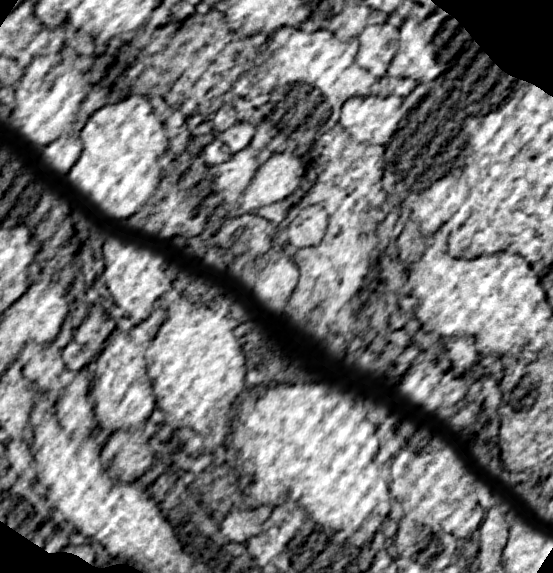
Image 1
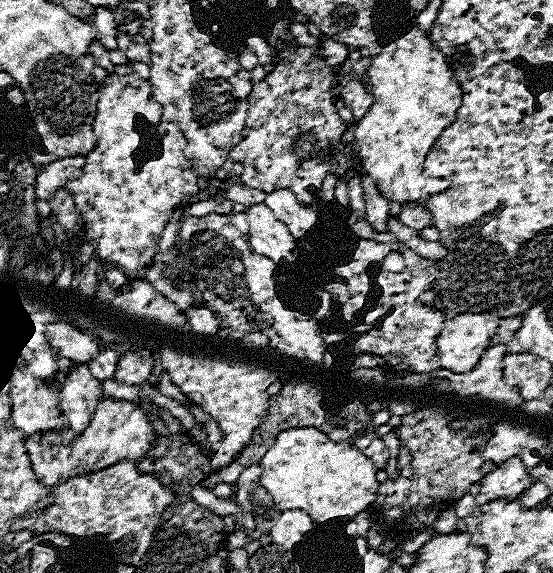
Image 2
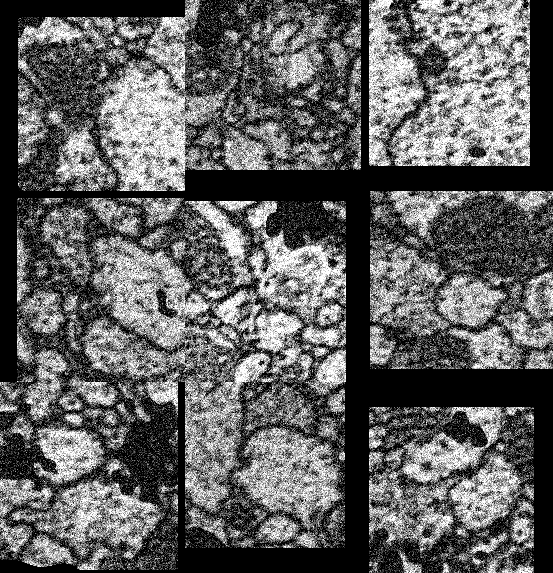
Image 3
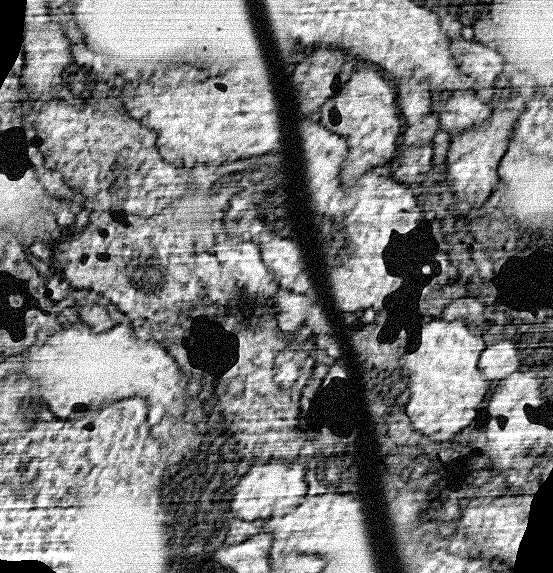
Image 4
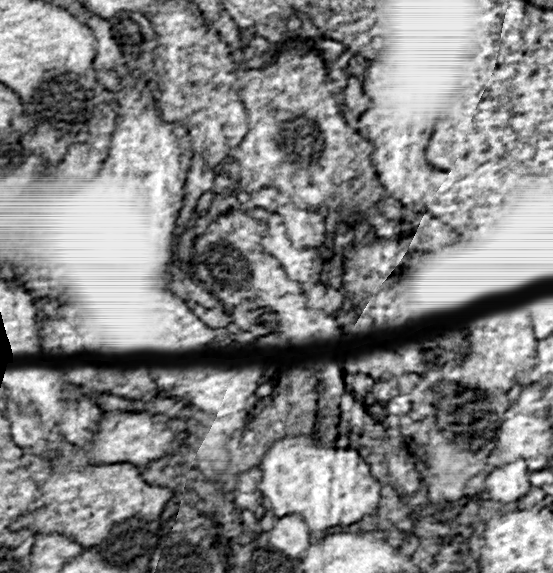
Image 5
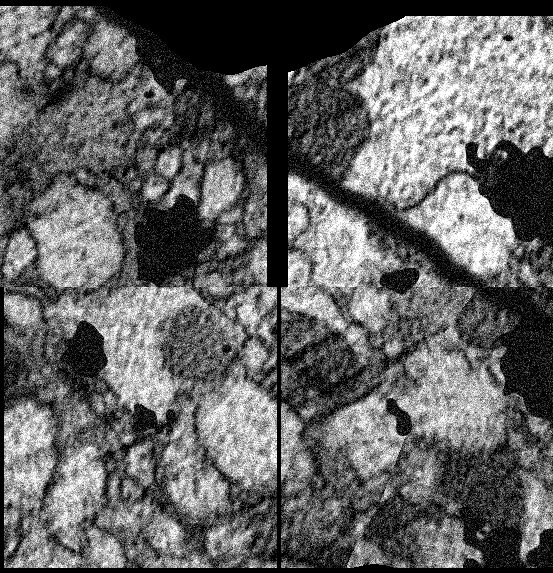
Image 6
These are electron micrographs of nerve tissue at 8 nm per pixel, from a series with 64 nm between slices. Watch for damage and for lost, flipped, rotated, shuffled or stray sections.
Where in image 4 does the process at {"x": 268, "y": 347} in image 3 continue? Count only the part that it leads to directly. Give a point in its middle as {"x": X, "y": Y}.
{"x": 291, "y": 309}

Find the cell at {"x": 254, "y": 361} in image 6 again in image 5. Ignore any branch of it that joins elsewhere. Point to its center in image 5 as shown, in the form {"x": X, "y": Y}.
{"x": 215, "y": 319}

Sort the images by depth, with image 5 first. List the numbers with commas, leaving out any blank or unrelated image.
5, 4, 2, 1, 6, 3

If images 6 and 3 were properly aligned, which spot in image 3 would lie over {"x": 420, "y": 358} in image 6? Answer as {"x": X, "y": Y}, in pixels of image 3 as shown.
{"x": 203, "y": 112}

